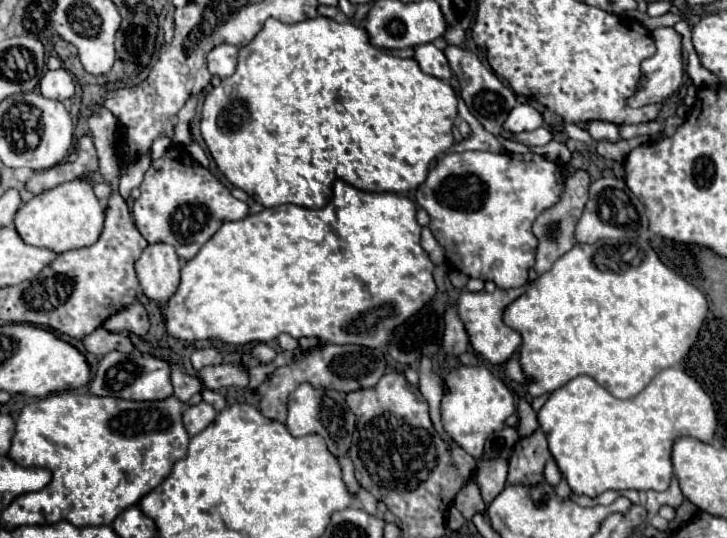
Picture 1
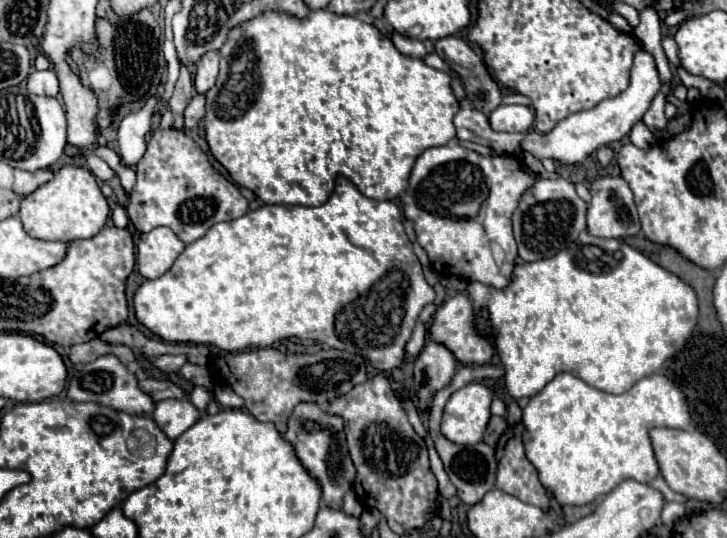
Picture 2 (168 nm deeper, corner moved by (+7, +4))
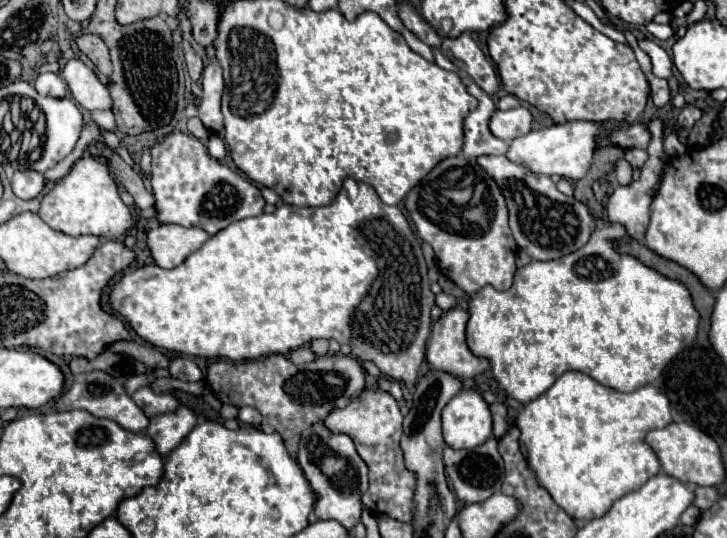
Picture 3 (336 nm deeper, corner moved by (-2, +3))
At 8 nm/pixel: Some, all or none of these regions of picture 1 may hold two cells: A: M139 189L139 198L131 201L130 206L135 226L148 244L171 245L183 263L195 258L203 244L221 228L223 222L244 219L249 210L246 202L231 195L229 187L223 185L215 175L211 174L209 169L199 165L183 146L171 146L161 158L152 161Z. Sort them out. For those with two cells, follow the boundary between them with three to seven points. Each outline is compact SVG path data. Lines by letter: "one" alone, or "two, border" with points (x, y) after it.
A: one

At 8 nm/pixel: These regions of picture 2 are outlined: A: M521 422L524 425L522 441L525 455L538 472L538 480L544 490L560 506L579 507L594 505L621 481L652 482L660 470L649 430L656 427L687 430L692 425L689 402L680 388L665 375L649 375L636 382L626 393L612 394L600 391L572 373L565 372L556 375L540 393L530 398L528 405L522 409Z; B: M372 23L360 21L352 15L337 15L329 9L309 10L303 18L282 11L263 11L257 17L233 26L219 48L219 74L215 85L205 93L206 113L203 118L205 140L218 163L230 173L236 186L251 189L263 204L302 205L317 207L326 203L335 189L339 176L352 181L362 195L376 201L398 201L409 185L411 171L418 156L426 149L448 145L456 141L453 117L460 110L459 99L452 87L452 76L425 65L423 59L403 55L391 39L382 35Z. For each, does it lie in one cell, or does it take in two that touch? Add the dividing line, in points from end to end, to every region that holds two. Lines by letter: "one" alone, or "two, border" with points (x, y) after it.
A: one
B: one

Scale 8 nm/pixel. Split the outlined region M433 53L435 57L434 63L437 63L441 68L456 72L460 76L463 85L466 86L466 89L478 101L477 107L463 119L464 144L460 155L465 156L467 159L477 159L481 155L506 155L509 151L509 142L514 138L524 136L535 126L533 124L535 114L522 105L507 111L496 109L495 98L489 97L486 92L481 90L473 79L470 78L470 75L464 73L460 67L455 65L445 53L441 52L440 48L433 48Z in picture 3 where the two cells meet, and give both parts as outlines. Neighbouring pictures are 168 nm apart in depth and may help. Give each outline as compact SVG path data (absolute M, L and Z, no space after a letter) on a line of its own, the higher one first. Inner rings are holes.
M433 48L434 63L441 68L456 72L460 76L463 85L478 101L478 105L463 119L464 144L460 155L467 159L477 159L481 155L506 155L510 143L500 140L493 135L489 128L489 121L494 110L496 110L495 98L489 97L481 90L460 67L455 65L440 48Z
M522 105L507 111L496 109L491 115L489 128L497 138L510 142L532 130L535 126L533 117L535 114Z

